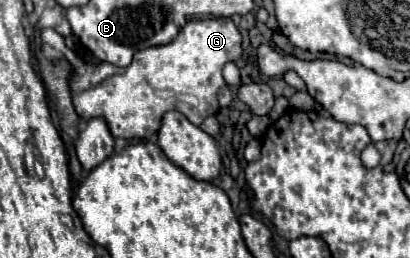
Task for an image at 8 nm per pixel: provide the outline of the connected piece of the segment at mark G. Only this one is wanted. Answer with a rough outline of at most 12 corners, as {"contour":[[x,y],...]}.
{"contour":[[231,18],[189,20],[169,44],[119,68],[73,68],[81,120],[151,138],[167,110],[195,126],[217,114],[223,64],[241,56]]}

